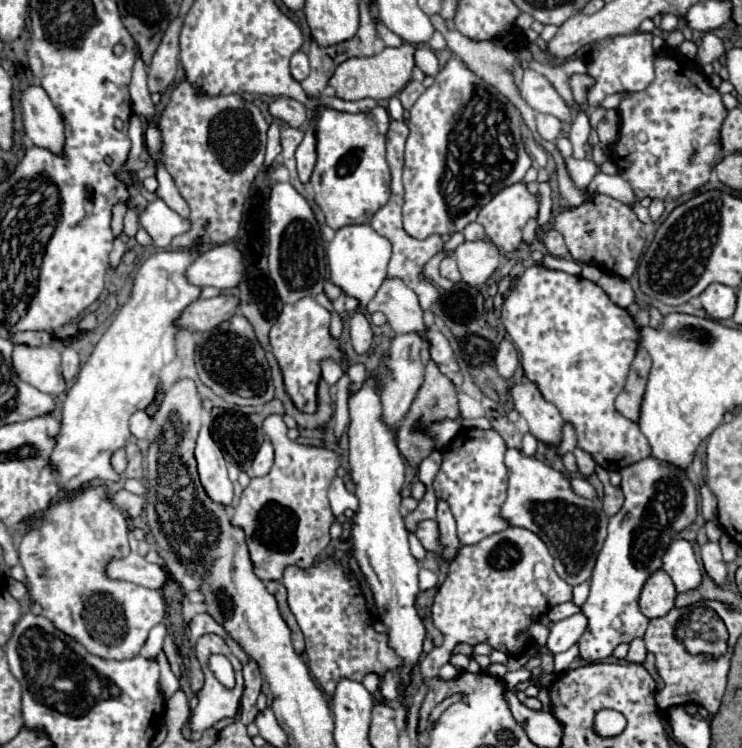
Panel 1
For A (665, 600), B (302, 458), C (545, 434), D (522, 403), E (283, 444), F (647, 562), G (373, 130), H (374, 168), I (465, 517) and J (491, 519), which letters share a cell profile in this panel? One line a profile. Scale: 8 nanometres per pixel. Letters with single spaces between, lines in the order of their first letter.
A
B E
C D
F
G H
I J

